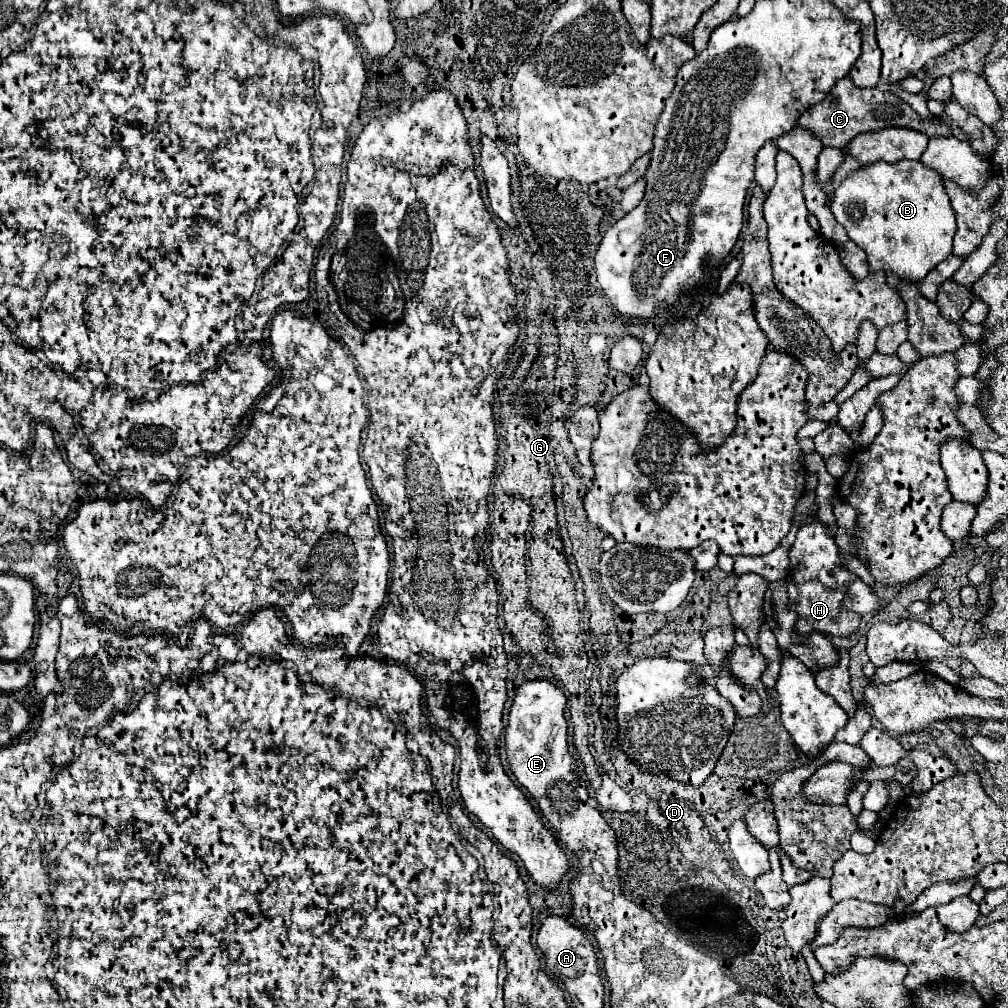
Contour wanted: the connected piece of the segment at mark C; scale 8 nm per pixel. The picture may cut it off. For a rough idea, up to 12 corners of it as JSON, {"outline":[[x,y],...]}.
{"outline":[[840,79],[798,125],[824,147],[858,133],[910,127],[950,137],[942,119],[922,119],[890,91]]}

